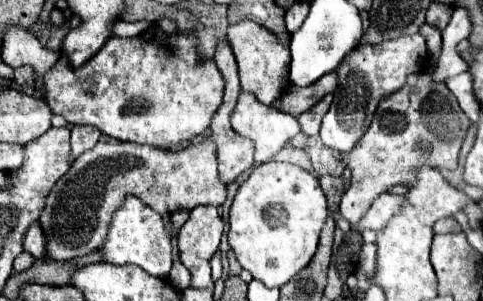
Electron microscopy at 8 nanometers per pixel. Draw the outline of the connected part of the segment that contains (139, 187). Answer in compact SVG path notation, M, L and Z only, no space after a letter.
M208 137L206 141L198 145L188 145L182 151L166 151L166 149L156 149L150 145L138 145L138 143L98 143L94 149L82 153L70 167L70 171L54 185L46 209L40 215L40 225L44 229L46 241L48 241L48 253L46 259L56 259L56 261L70 261L82 255L88 255L96 249L102 247L102 241L106 241L108 225L112 221L114 209L122 205L126 195L140 197L142 203L146 203L150 209L154 207L156 213L174 213L178 209L194 209L198 205L216 205L220 207L226 199L226 187L218 177L218 163L216 163L216 149L212 139Z

